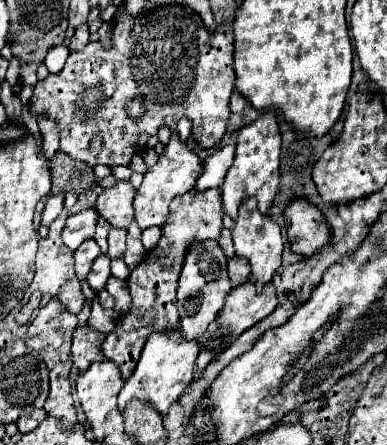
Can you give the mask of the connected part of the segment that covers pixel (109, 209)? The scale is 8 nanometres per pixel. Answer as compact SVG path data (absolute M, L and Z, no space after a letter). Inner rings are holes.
M118 180L116 186L102 190L96 202L96 210L114 228L128 228L134 220L134 196L134 186L128 180Z

